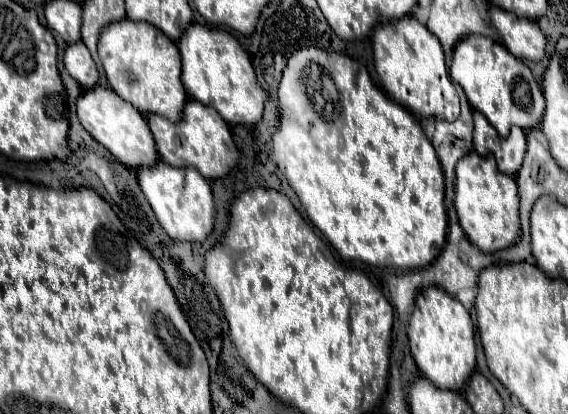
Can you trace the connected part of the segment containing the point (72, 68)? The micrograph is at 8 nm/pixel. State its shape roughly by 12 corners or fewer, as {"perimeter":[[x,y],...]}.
{"perimeter":[[85,43],[67,45],[65,69],[85,89],[97,85],[95,61]]}

